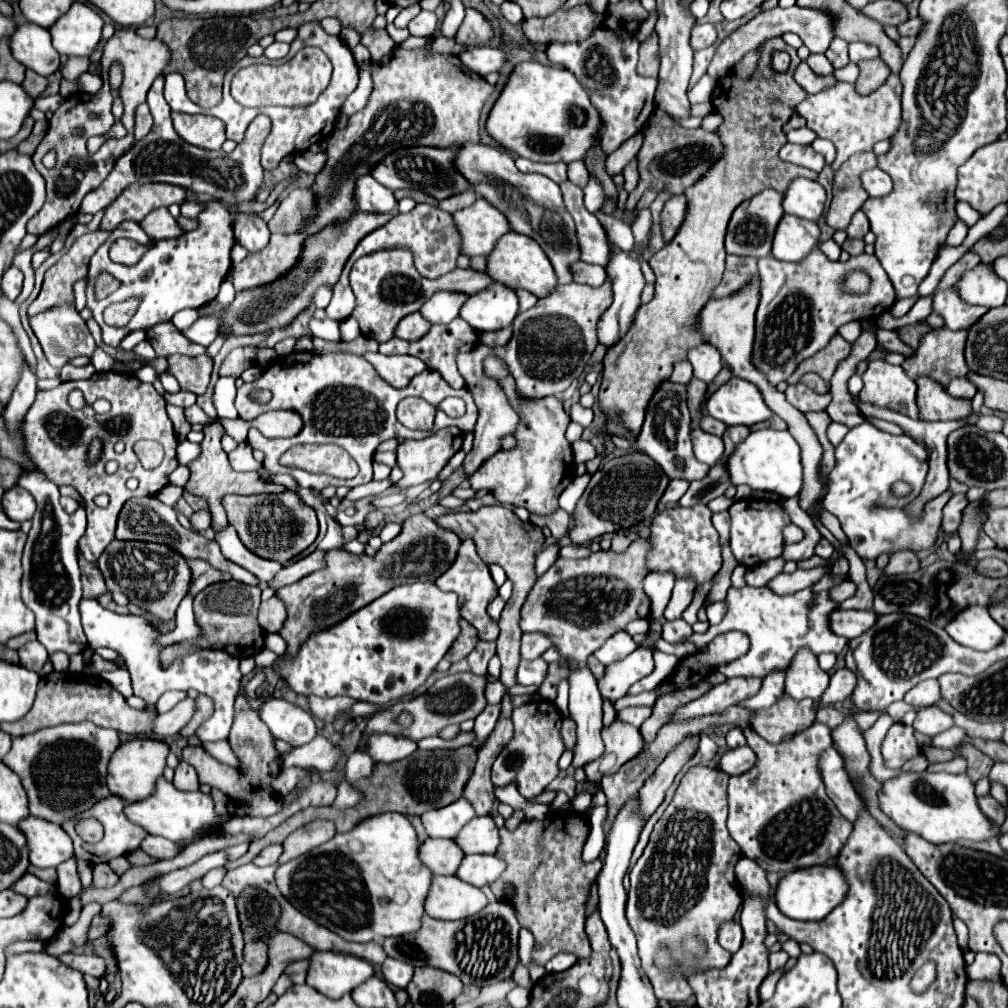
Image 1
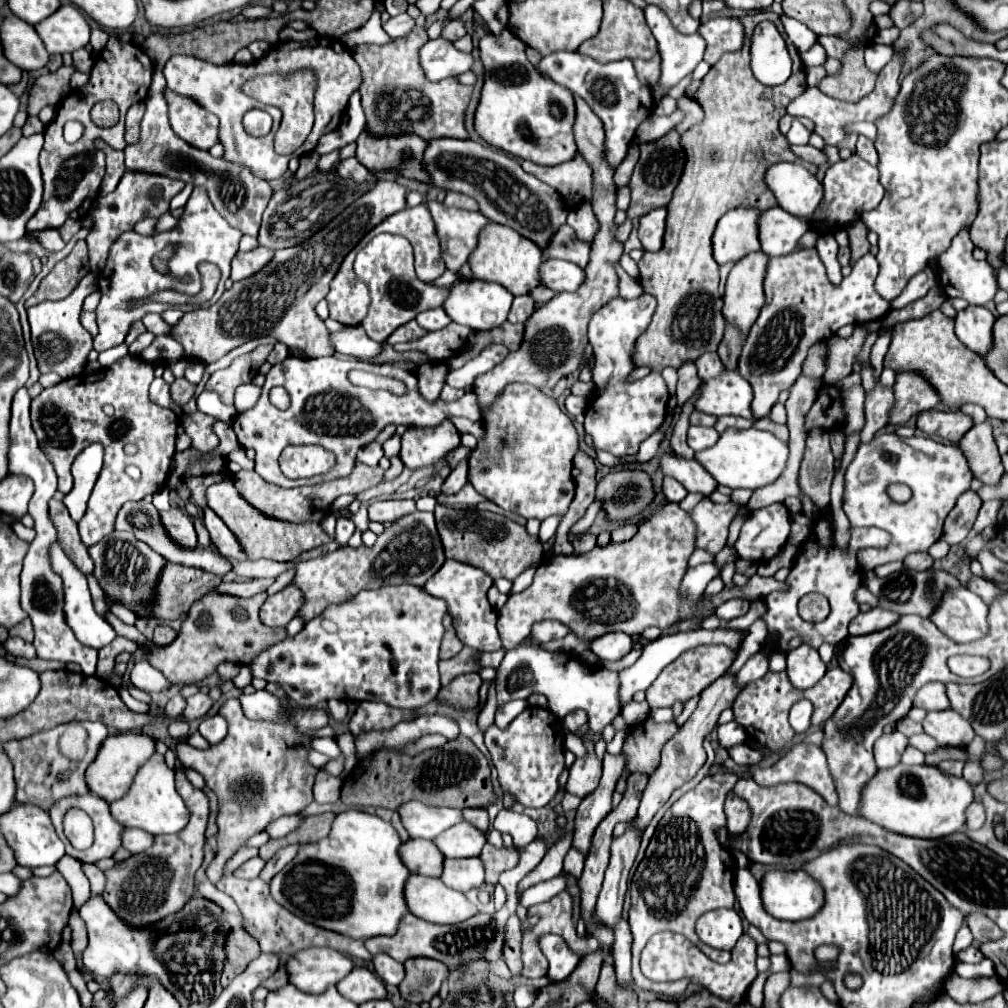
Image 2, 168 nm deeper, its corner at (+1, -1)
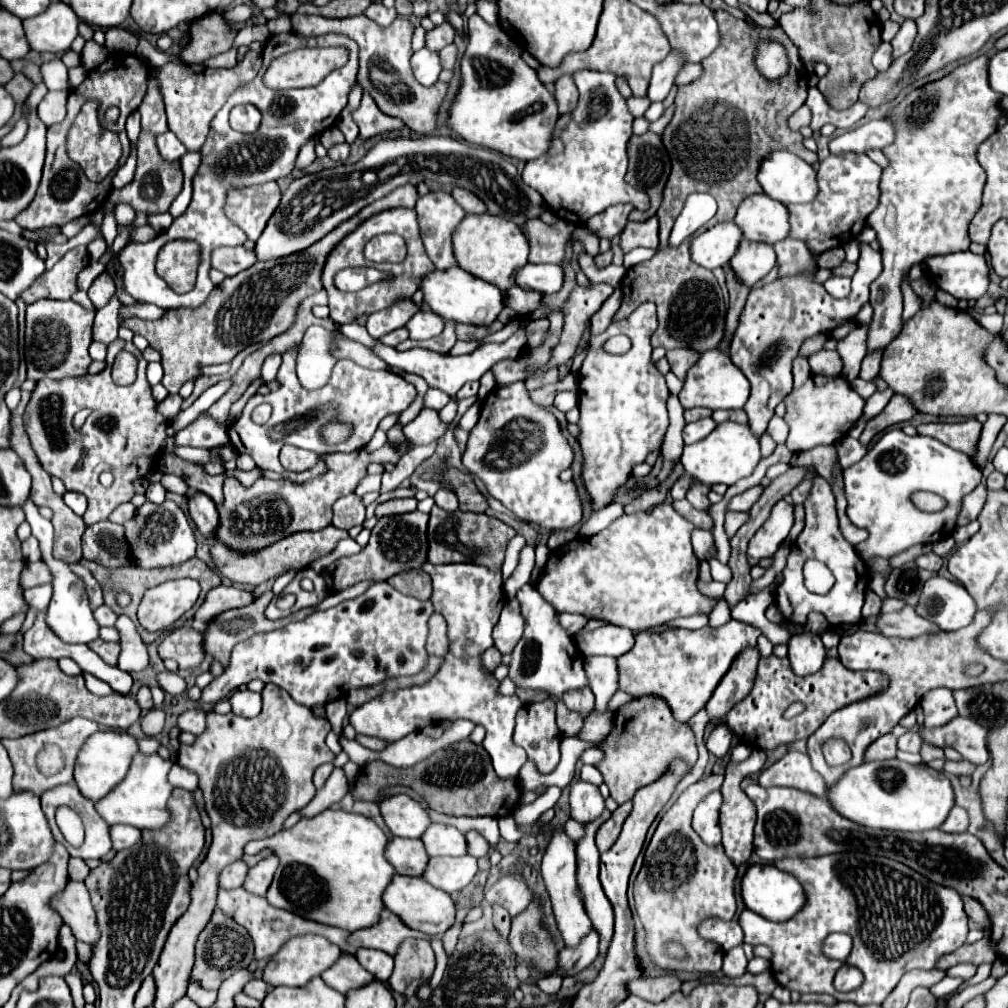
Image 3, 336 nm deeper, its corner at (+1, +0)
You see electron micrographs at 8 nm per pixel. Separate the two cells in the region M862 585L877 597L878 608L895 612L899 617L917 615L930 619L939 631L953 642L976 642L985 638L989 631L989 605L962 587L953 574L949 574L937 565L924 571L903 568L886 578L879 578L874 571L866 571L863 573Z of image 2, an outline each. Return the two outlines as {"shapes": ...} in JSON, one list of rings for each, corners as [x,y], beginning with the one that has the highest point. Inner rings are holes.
{"shapes":[[[[937,565],[924,571],[903,568],[886,578],[879,578],[874,571],[866,571],[863,573],[862,585],[877,597],[878,608],[895,612],[899,617],[917,615],[925,619],[930,619],[947,591],[962,587],[953,574],[949,574]]],[[[961,587],[947,591],[930,620],[953,642],[968,643],[987,636],[988,614],[989,605]]]]}

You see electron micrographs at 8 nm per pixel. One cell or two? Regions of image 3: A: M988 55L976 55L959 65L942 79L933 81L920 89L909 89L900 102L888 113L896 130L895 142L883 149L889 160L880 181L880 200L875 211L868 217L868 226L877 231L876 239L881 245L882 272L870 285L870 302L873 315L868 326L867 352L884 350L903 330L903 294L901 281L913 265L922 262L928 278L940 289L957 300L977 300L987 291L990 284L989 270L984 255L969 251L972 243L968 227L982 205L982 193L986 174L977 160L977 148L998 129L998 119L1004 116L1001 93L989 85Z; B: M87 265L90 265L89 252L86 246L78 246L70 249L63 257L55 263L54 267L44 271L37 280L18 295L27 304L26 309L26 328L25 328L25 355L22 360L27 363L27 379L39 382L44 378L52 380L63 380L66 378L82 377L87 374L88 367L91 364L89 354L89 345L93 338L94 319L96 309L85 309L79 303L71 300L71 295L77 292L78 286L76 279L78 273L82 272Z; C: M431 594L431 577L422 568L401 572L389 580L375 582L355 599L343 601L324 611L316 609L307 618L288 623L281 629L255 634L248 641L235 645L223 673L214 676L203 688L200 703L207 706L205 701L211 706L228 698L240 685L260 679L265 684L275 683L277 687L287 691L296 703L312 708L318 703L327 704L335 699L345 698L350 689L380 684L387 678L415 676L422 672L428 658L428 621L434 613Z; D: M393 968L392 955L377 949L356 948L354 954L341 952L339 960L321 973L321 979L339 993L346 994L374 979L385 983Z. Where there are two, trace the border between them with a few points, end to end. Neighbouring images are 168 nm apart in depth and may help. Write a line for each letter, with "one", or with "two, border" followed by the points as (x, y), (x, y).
A: two, border (968, 250), (957, 250), (946, 254), (928, 256), (922, 262)
B: two, border (70, 299), (43, 298), (30, 302), (27, 305)
C: two, border (388, 580), (392, 586), (404, 594), (421, 600), (429, 600)
D: two, border (354, 953), (359, 963), (374, 978)

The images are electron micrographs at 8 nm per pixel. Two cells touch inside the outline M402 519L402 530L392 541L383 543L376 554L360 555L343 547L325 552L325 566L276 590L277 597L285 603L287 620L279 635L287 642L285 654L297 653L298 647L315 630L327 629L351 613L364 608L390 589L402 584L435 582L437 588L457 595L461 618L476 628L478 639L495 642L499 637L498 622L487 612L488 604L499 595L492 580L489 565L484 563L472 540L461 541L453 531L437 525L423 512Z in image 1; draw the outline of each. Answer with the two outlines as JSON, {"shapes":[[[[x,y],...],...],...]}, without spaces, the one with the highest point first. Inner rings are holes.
{"shapes":[[[[423,512],[411,516],[400,521],[402,526],[400,534],[394,537],[392,541],[383,543],[376,550],[376,554],[371,557],[365,554],[353,555],[353,553],[344,550],[343,547],[331,549],[331,551],[325,552],[325,566],[321,567],[321,569],[313,571],[306,577],[301,577],[296,583],[291,583],[276,590],[275,595],[285,603],[287,610],[287,620],[284,622],[283,629],[279,631],[279,635],[287,642],[285,654],[296,654],[298,647],[308,639],[312,632],[327,629],[328,626],[342,621],[343,618],[348,617],[358,609],[364,608],[368,603],[378,599],[390,589],[400,584],[404,585],[414,581],[436,583],[440,575],[452,566],[452,562],[456,560],[458,548],[461,545],[460,538],[453,531],[448,531],[441,525],[437,525],[435,519],[430,519]]],[[[465,539],[461,541],[456,560],[452,566],[440,575],[437,579],[437,588],[444,592],[451,592],[457,595],[460,606],[461,618],[468,621],[469,625],[476,628],[478,639],[485,642],[495,642],[499,637],[498,622],[490,617],[487,612],[488,604],[499,595],[499,588],[492,580],[489,571],[489,565],[484,563],[478,553],[472,540]]]]}

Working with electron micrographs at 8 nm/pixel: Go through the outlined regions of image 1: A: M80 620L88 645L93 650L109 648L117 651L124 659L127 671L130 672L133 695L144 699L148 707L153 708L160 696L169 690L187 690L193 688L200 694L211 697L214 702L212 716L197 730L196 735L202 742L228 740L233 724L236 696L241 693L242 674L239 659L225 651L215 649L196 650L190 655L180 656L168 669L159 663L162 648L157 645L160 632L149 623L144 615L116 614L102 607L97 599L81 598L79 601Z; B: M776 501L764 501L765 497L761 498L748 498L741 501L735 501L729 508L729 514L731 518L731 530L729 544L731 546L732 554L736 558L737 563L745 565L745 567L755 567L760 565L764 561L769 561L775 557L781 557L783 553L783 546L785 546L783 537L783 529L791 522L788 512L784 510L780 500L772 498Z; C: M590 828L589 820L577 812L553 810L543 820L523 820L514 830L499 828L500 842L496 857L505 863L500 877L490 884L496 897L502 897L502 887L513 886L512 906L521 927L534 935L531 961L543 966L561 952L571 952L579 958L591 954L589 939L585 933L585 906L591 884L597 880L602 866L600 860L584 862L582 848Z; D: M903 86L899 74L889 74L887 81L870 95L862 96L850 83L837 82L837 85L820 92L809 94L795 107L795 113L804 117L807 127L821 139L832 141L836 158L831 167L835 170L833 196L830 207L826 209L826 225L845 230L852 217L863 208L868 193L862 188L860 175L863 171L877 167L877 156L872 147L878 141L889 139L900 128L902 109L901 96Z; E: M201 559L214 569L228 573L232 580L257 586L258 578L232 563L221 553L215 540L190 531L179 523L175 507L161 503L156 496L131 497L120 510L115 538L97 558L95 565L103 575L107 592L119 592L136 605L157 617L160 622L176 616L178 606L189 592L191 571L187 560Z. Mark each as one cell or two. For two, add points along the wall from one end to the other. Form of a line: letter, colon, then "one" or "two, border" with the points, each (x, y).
A: one
B: one
C: one
D: two, border (871, 150), (855, 152), (835, 170)
E: two, border (114, 538), (137, 539), (165, 544), (187, 559)

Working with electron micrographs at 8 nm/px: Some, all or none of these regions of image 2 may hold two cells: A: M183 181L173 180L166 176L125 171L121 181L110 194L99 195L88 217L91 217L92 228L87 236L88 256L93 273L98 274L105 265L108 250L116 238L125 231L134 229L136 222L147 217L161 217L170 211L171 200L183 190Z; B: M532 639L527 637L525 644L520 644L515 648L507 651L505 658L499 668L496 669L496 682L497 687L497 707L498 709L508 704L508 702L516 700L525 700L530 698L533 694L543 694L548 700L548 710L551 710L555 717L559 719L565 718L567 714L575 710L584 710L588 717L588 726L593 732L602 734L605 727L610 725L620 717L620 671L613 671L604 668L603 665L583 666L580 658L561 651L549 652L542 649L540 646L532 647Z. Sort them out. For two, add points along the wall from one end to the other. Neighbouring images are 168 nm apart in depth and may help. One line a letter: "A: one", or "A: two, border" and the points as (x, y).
A: one
B: one

